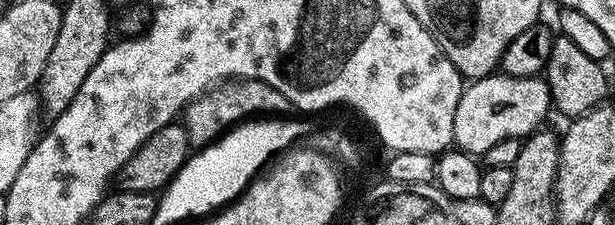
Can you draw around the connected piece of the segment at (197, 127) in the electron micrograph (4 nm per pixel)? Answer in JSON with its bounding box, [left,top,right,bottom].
[181,79,292,151]

